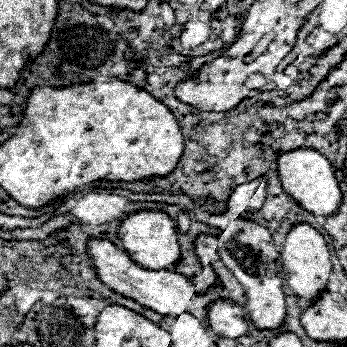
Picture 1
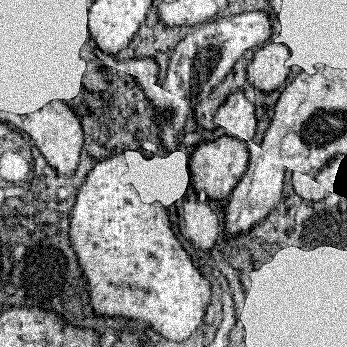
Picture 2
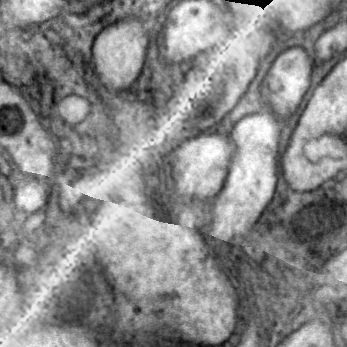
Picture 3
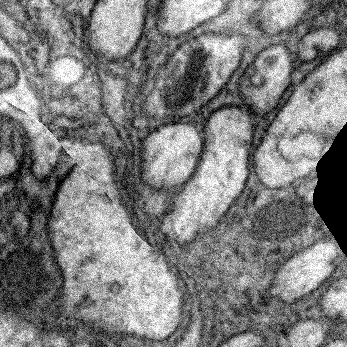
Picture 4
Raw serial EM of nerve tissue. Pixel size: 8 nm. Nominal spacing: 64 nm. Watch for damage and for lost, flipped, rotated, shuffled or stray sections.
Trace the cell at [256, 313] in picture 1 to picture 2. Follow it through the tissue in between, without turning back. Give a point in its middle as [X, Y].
[202, 59]

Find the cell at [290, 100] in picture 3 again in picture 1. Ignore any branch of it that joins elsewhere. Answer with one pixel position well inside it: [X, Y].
[228, 321]

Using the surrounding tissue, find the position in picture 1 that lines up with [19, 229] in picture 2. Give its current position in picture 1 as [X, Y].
[127, 26]

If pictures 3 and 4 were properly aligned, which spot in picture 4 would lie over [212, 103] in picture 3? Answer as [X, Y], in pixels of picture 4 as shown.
[194, 92]

